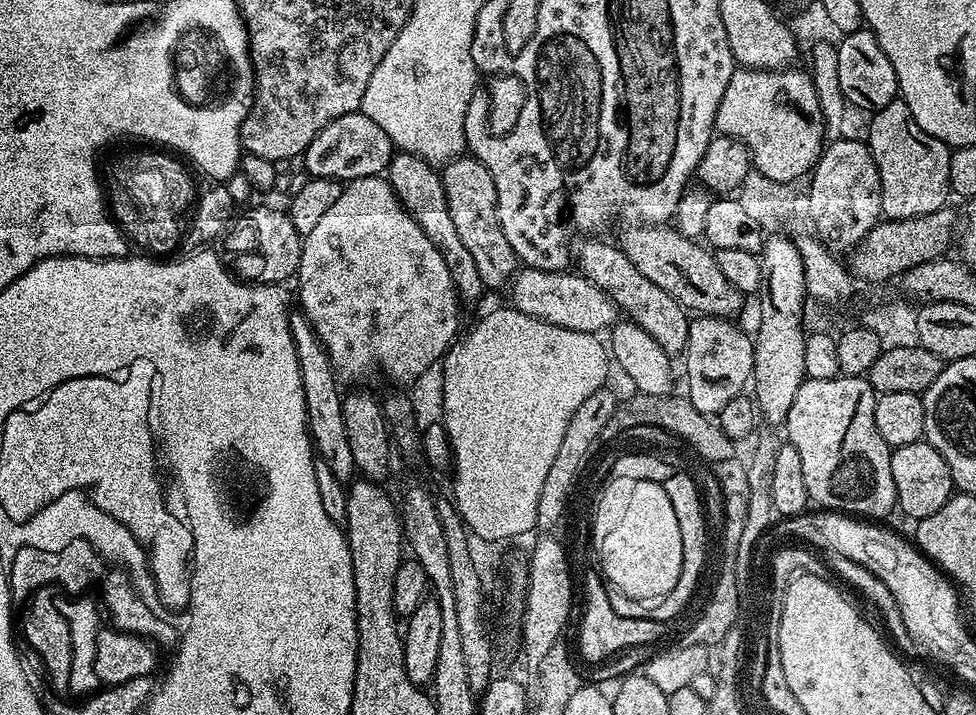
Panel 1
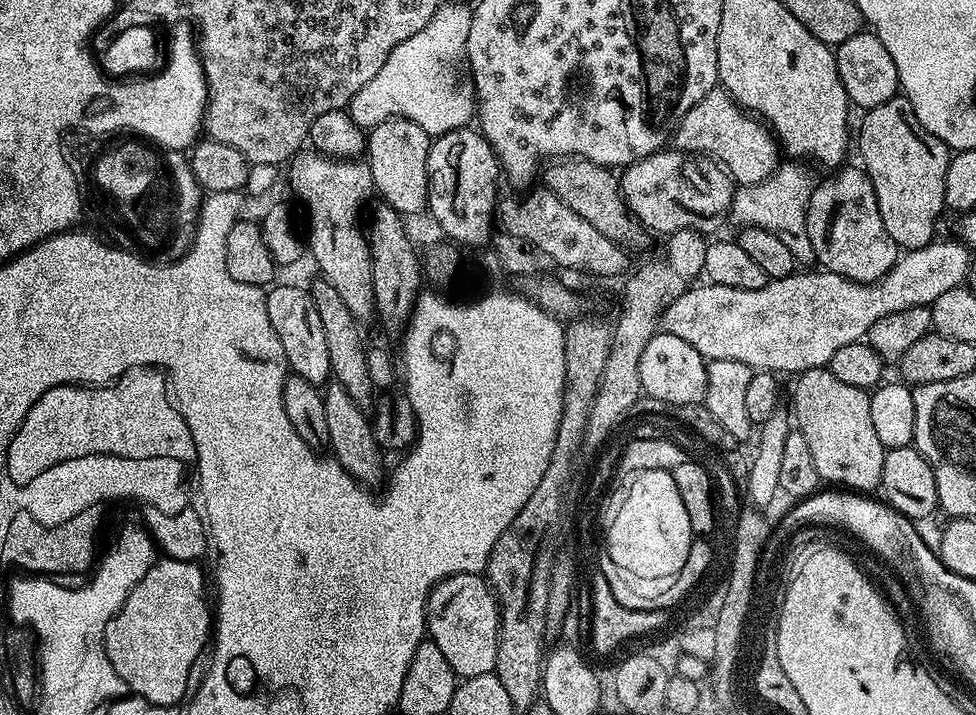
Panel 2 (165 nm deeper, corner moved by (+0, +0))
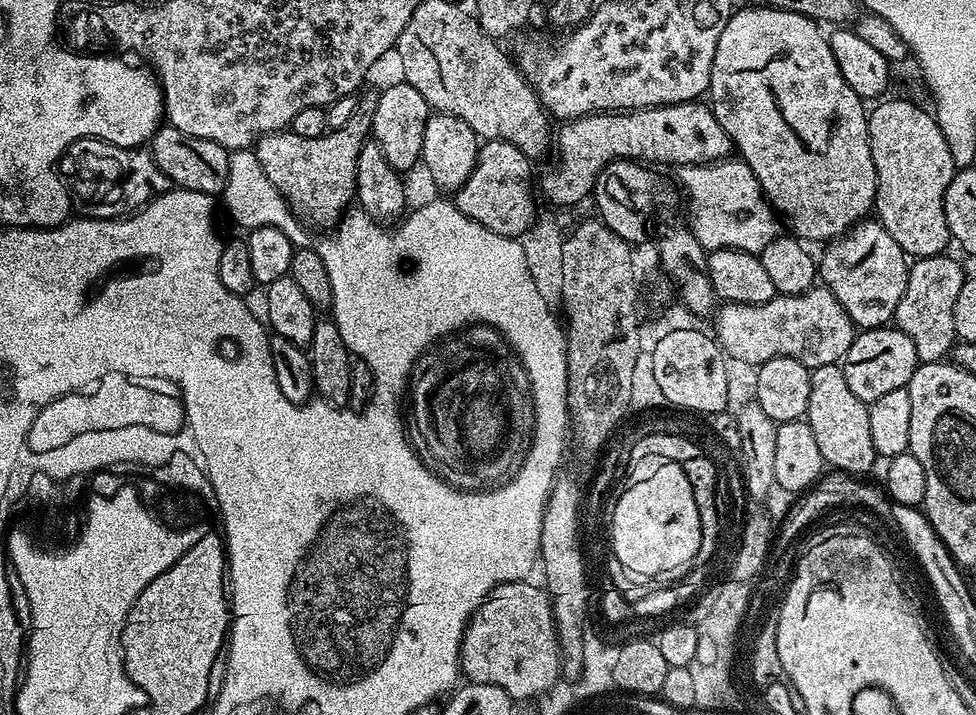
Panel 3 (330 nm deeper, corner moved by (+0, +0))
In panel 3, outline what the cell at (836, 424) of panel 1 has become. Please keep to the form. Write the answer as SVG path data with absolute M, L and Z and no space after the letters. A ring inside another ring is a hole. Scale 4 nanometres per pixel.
M839 363L827 364L811 369L810 378L810 406L807 421L810 430L814 430L814 439L818 441L818 450L822 450L822 458L829 469L840 474L864 474L878 463L874 450L874 441L870 439L870 414L868 405L863 404L854 394L850 394L850 386L846 386L846 374Z

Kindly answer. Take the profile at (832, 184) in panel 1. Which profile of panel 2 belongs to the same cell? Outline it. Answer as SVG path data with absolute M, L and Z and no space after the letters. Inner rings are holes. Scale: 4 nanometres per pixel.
M860 166L848 167L841 167L825 175L828 177L821 184L819 181L813 187L806 214L806 230L810 234L810 246L816 255L815 263L823 271L833 272L859 284L874 284L895 266L898 249L894 238L890 238L890 234L886 231L886 226L882 222L882 214L878 214L878 198L874 194L874 186L867 172Z

